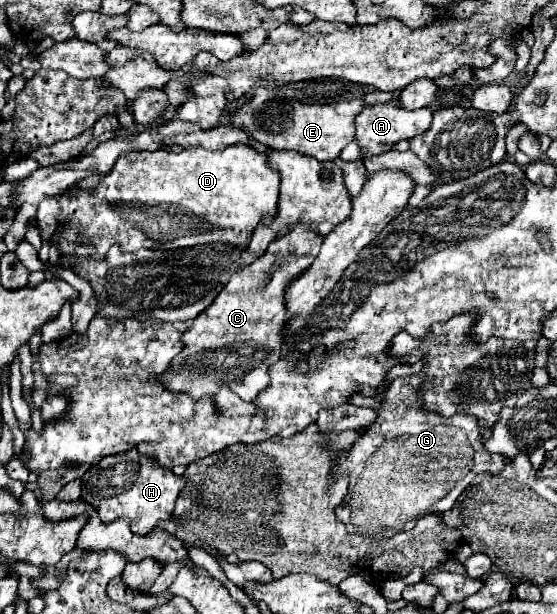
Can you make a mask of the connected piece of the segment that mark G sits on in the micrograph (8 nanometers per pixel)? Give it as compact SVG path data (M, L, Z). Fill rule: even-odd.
M423 373L409 375L409 377L397 377L391 387L387 387L383 401L379 401L379 409L375 411L375 421L361 429L363 435L359 435L353 443L353 447L345 455L339 455L333 467L333 475L343 477L347 475L351 479L351 493L343 499L339 507L335 507L335 515L341 523L347 525L349 533L361 535L361 537L387 537L389 531L401 533L411 531L415 523L430 513L443 513L455 504L457 495L473 481L473 477L481 471L497 473L507 463L505 457L493 455L485 451L481 437L477 435L477 417L473 415L453 415L453 417L441 417L437 413L425 413L421 409L423 399L417 393L419 385L423 381Z

